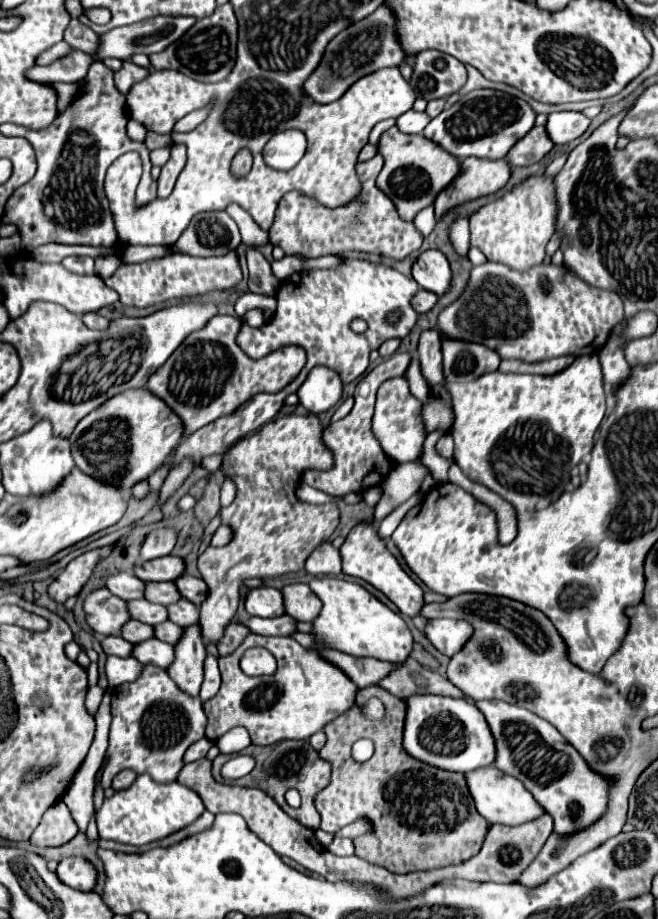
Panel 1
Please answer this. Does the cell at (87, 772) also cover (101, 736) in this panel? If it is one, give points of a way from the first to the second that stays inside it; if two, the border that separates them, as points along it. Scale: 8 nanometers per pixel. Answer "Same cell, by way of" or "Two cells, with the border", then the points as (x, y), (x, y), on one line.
Same cell, by way of (99, 753)

